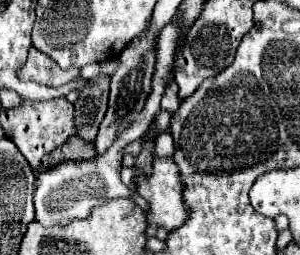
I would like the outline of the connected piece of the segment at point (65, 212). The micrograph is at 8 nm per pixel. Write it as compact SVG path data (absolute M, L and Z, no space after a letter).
M173 22L163 26L163 30L159 34L159 42L157 42L157 70L155 70L155 78L153 78L153 90L147 98L145 108L137 114L133 124L117 136L111 150L107 150L105 154L101 154L93 160L77 160L77 162L67 160L67 162L61 162L61 164L57 164L49 170L39 172L37 182L35 182L35 196L33 196L35 220L37 222L41 222L43 226L67 226L67 222L89 218L91 210L95 206L101 206L99 202L113 200L113 198L131 198L144 211L149 209L148 202L144 198L133 193L121 182L119 170L121 170L123 150L131 142L139 140L145 134L145 130L149 128L153 116L159 112L159 102L161 102L161 96L163 96L163 90L165 90L163 88L163 78L167 76L167 66L171 66L171 54L173 54L173 48L175 48L177 34L179 34L179 28Z

